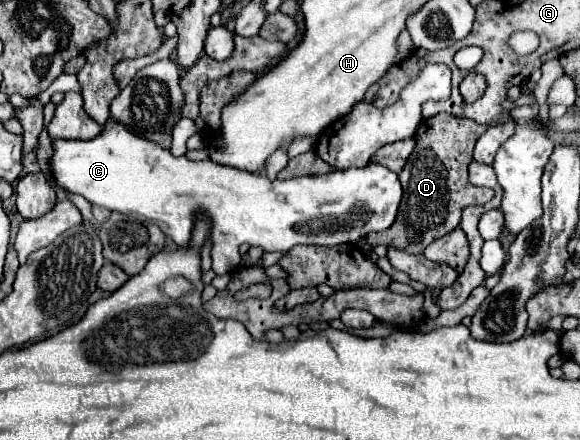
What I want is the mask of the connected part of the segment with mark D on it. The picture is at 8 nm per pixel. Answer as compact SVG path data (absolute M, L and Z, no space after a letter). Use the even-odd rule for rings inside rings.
M446 113L424 119L416 131L416 149L398 175L404 189L398 217L386 231L369 233L367 243L372 247L380 243L386 247L392 245L396 249L422 255L434 239L446 235L446 211L462 211L468 205L488 203L494 197L494 191L486 187L476 187L468 181L468 165L472 161L474 143L486 129L486 125L478 125L474 121ZM430 145L438 151L430 151Z

